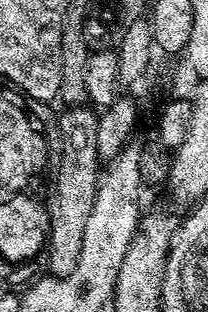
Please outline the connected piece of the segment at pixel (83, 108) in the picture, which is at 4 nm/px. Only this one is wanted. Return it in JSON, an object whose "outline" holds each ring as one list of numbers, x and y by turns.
{"outline":[[72,105,64,110,68,111,59,112,58,115,60,164,54,172,54,190,50,195,52,216,46,252,47,270,52,270,49,272,56,277,69,275,74,271,74,265,78,265,78,253,82,253,82,233,86,233,86,221,90,221,90,209,94,209,94,197,100,188,102,174,96,136,97,112,88,105]]}

